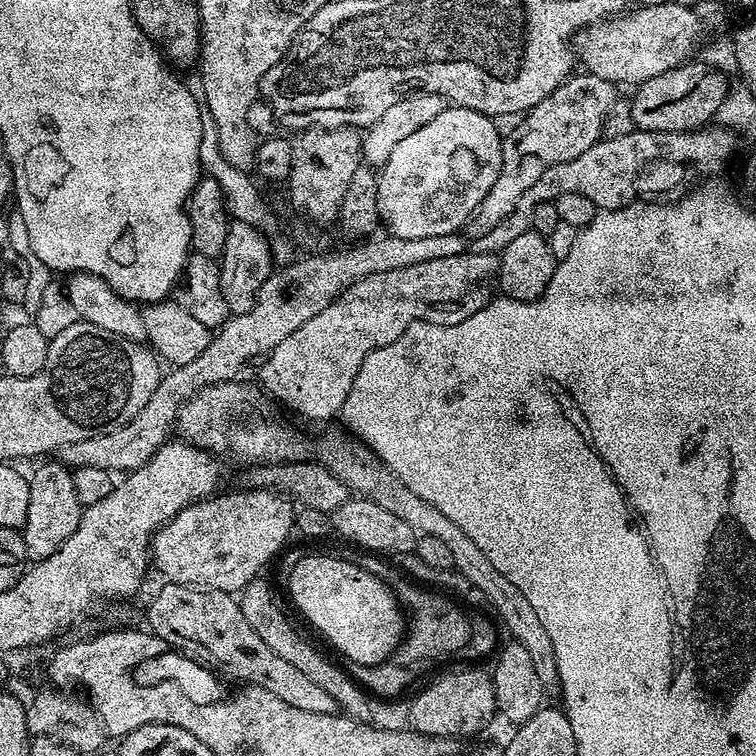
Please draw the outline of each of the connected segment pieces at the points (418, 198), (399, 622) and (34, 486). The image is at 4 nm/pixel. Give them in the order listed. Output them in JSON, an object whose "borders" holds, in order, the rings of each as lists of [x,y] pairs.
{"borders":[[[[449,106],[445,112],[438,114],[438,118],[433,118],[426,122],[426,126],[414,130],[414,134],[402,138],[402,142],[394,146],[394,154],[390,154],[378,172],[378,214],[387,235],[420,239],[460,232],[471,221],[482,198],[490,194],[490,186],[498,182],[503,149],[502,137],[492,125],[492,117],[455,106]]],[[[304,556],[293,566],[292,573],[288,576],[288,592],[292,595],[292,600],[296,603],[297,610],[352,664],[382,664],[391,661],[397,646],[402,643],[406,635],[406,617],[401,609],[400,601],[396,598],[396,593],[379,576],[370,574],[367,570],[360,567],[355,559],[339,560],[336,556]]],[[[48,462],[37,463],[40,465],[33,472],[30,472],[28,476],[30,506],[26,506],[26,522],[22,533],[25,542],[25,554],[27,559],[32,562],[50,558],[50,554],[54,554],[54,550],[58,550],[58,546],[62,546],[62,542],[66,542],[66,538],[70,538],[70,534],[74,534],[74,530],[78,530],[78,522],[82,511],[80,499],[74,490],[73,469],[59,462],[53,462],[53,464],[44,463]]]]}

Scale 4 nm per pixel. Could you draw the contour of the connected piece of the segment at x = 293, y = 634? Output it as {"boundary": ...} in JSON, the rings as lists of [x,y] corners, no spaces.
{"boundary":[[[264,578],[250,581],[244,587],[244,591],[239,593],[238,603],[246,622],[250,622],[251,628],[254,629],[254,634],[258,634],[258,638],[262,638],[262,642],[266,642],[266,646],[270,646],[270,650],[274,650],[274,654],[278,654],[278,658],[290,662],[297,670],[302,670],[302,674],[308,675],[318,686],[322,686],[322,690],[329,692],[335,698],[339,711],[343,715],[350,717],[351,720],[361,722],[367,721],[371,717],[368,716],[372,712],[371,706],[368,705],[369,693],[365,692],[345,669],[343,672],[330,657],[323,656],[292,625],[291,618],[284,613],[283,606],[276,601],[275,590],[264,581]]]}

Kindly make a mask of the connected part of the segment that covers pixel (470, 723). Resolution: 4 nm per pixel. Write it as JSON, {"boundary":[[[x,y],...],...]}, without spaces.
{"boundary":[[[464,666],[457,672],[448,672],[428,684],[412,700],[408,708],[408,720],[413,729],[427,736],[476,736],[497,715],[494,698],[494,682],[480,666]]]}

